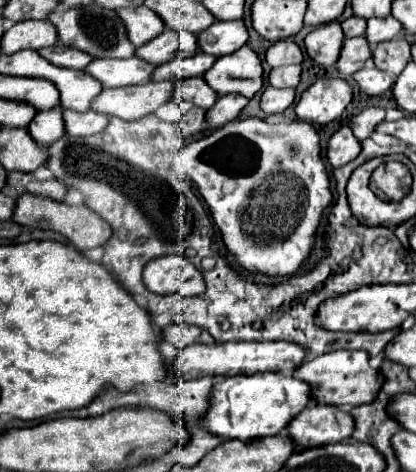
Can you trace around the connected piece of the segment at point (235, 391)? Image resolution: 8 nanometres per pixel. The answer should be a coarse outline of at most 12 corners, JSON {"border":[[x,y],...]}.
{"border":[[292,374],[218,380],[204,428],[222,438],[282,434],[314,402]]}

